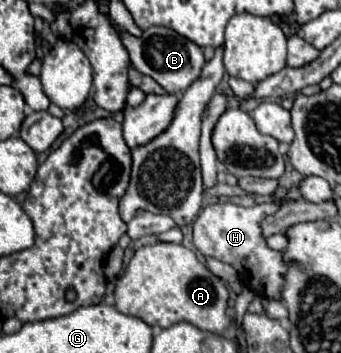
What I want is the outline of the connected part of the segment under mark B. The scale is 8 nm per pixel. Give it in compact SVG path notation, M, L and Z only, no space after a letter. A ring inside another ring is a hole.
M151 26L143 32L141 38L135 38L135 36L127 34L125 30L121 30L119 34L123 38L123 44L125 44L125 48L131 56L135 70L145 74L145 76L151 76L153 80L157 80L169 94L185 92L199 78L201 68L205 64L203 52L197 44L183 38L175 30L165 28L165 26Z

